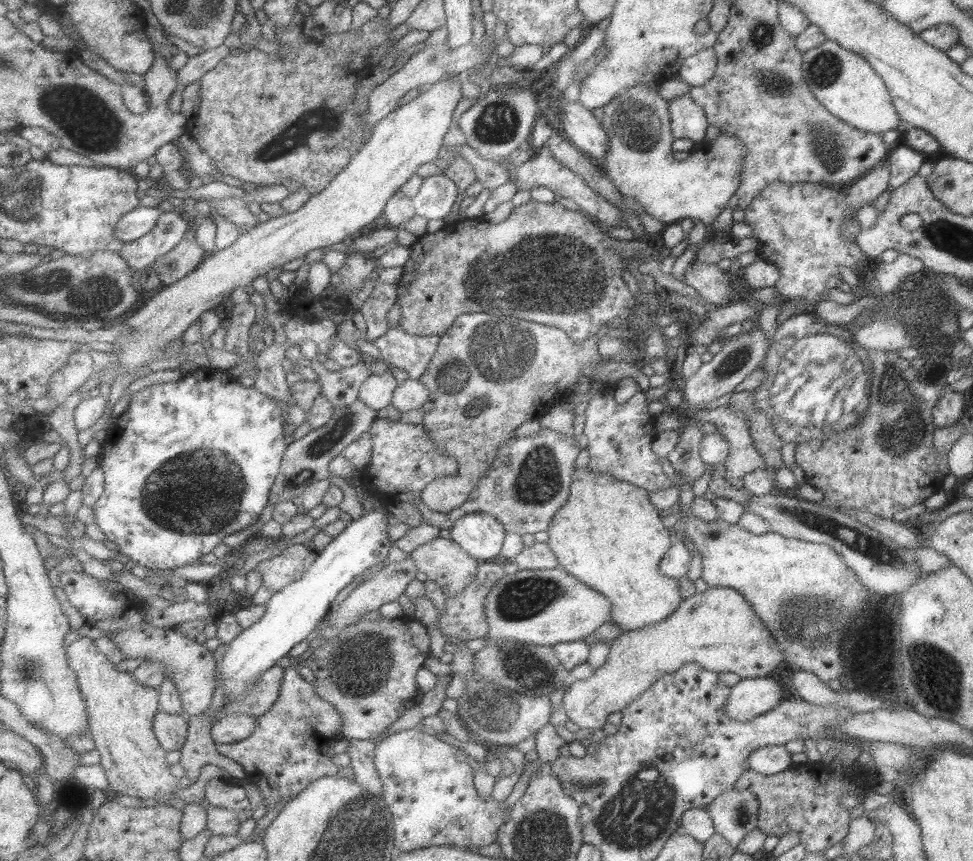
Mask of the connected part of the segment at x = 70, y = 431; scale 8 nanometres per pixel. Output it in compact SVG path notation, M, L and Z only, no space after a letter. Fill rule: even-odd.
M75 391L63 405L58 406L46 418L47 423L61 436L61 439L66 442L66 446L71 451L71 462L63 471L66 484L71 484L81 474L81 463L84 460L83 449L79 444L79 429L76 423L76 408L82 400L83 397L81 398L78 391Z

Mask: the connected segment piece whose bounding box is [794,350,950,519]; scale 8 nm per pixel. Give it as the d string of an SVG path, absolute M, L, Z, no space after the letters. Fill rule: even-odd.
M867 350L871 366L871 384L868 386L868 403L863 416L846 429L824 439L807 439L795 445L794 460L804 472L804 482L821 492L822 504L832 509L865 510L879 518L893 518L896 512L922 504L929 496L941 490L942 481L949 474L947 457L939 454L932 445L935 424L931 406L940 392L931 394L931 386L919 382L920 371L901 359L897 351Z

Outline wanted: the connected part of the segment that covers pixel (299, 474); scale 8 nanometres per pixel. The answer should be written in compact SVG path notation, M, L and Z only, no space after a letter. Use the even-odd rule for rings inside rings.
M361 399L351 406L344 406L343 408L336 407L334 415L325 426L318 428L315 432L311 430L311 432L304 437L295 439L290 443L282 460L282 469L280 470L279 476L277 480L275 480L275 484L271 490L271 504L277 506L281 502L292 501L293 498L302 497L311 484L325 478L337 477L332 476L332 472L330 471L331 461L336 456L343 454L344 450L354 440L361 438L361 435L364 432L371 430L373 423L379 418L378 412L379 410L367 406Z

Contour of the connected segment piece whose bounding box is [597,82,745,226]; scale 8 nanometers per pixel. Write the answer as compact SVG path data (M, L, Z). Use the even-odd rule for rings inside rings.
M647 82L635 84L629 90L615 96L609 104L602 106L600 125L607 134L609 146L605 152L605 159L597 165L604 170L606 177L622 196L634 198L647 214L657 220L665 222L665 224L673 224L689 217L695 222L701 221L707 226L726 208L727 200L738 187L740 177L738 168L745 156L745 149L731 134L720 132L716 140L710 142L707 147L697 148L689 154L689 158L681 161L673 159L674 143L669 128L668 101L657 93L657 87L649 85Z

